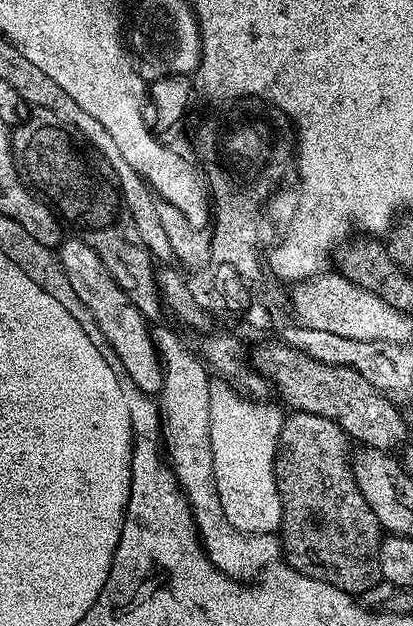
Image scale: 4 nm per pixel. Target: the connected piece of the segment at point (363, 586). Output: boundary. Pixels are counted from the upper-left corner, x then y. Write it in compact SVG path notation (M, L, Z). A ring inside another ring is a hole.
M291 412L284 415L283 425L279 430L279 445L274 452L275 462L275 483L281 486L281 500L284 505L291 504L294 500L299 500L299 508L283 508L283 522L281 525L281 545L282 551L285 553L286 563L296 568L301 574L305 574L314 580L321 582L329 582L329 586L337 586L337 590L345 590L352 594L360 594L359 592L367 592L375 583L380 583L379 575L379 545L382 544L385 535L384 529L379 526L377 514L373 514L373 510L369 506L369 502L365 500L361 494L361 490L355 481L355 473L352 465L349 463L349 452L347 456L347 444L349 445L349 437L344 432L343 427L337 422L333 422L329 418L321 418L317 414L309 414L308 412ZM323 499L323 508L315 508L315 500Z

